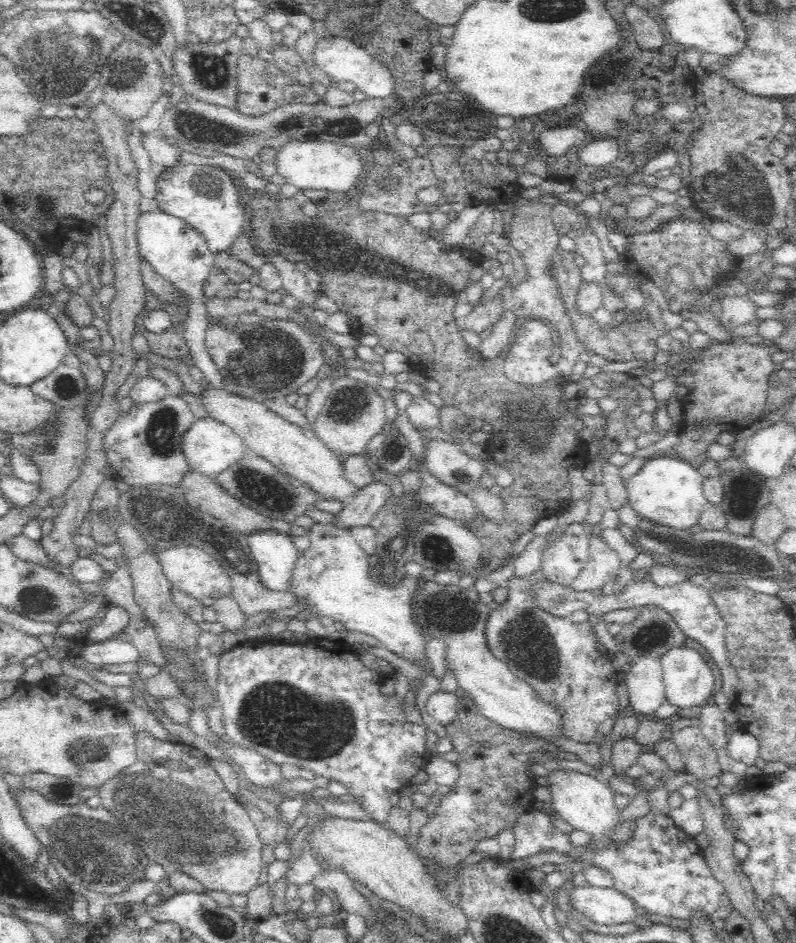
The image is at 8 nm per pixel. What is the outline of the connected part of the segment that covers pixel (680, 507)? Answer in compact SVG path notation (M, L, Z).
M669 453L664 457L648 459L641 469L625 483L632 508L646 521L670 529L690 530L699 524L702 511L707 507L703 496L703 479L686 461Z

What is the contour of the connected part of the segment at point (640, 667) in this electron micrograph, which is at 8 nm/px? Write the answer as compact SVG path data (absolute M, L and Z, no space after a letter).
M646 655L626 668L630 706L640 720L654 719L656 710L666 698L659 659Z

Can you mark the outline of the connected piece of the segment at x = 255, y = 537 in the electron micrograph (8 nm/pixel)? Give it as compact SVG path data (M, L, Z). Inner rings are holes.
M261 527L248 532L246 541L256 559L261 581L272 590L285 590L298 556L292 535Z

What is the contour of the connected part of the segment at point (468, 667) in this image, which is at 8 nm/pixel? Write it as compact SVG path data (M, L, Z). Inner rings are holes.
M434 577L419 582L412 590L412 624L420 629L427 640L440 638L446 642L446 671L453 674L457 686L462 688L477 705L479 712L502 727L543 737L561 736L558 723L561 719L552 706L546 706L536 692L518 679L506 662L492 654L485 635L487 620L491 615L488 603L482 602L474 587L463 589L457 584L443 586Z

